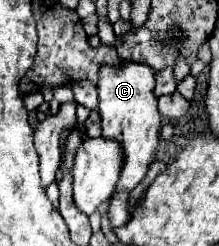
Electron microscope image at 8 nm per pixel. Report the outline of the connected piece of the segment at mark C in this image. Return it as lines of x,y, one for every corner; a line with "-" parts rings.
123,62
123,68
101,68
99,72
99,116
103,126
103,136
113,138
121,152
123,152
123,170
121,178
115,186
111,204
109,204
109,220
111,230
125,226
131,220
129,212
129,194
145,178
149,166
157,160
159,154
159,130
161,130
161,116
157,110
157,98
153,96
155,88
155,72
145,64

